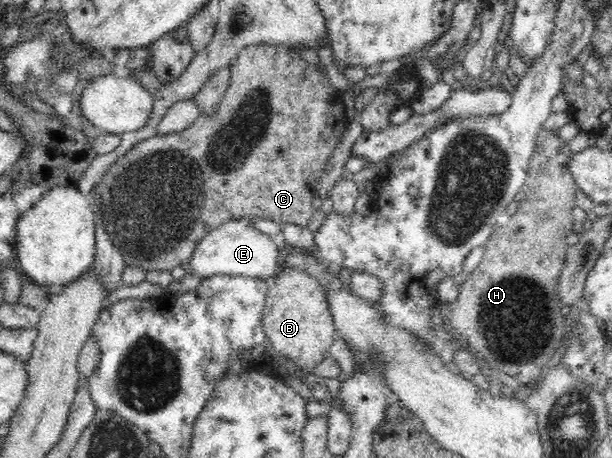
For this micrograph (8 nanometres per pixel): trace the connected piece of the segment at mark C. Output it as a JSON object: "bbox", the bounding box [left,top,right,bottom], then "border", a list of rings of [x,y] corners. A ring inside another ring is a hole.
{"bbox":[97,44,349,273],"border":[[[258,44],[248,46],[240,51],[234,62],[231,63],[231,77],[227,91],[219,103],[218,110],[210,117],[201,116],[192,126],[188,126],[179,132],[165,133],[149,137],[132,146],[131,150],[120,156],[102,179],[97,183],[98,196],[102,218],[106,224],[106,232],[110,234],[112,242],[118,246],[124,257],[126,265],[135,265],[142,268],[144,273],[148,271],[172,271],[178,265],[188,268],[192,253],[196,251],[196,244],[213,229],[220,227],[230,219],[261,217],[268,221],[282,224],[296,224],[307,226],[312,215],[312,199],[316,194],[316,184],[322,179],[322,173],[326,169],[328,159],[332,157],[336,145],[342,141],[342,135],[349,124],[348,113],[345,111],[344,100],[341,99],[341,91],[334,88],[324,69],[319,65],[313,65],[312,61],[304,60],[300,53],[293,48],[281,47],[276,44]]]}

